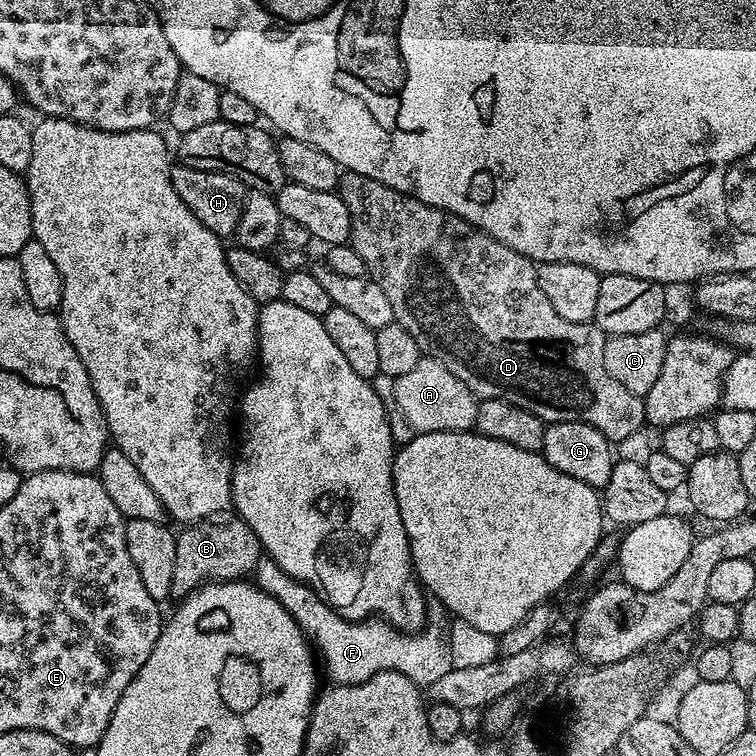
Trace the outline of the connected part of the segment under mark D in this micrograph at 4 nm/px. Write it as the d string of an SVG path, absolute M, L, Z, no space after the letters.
M345 171L341 175L338 195L342 198L342 202L346 202L346 210L350 210L352 248L358 250L358 255L362 257L365 273L371 276L374 282L378 282L378 286L382 286L386 298L390 301L390 306L394 306L395 323L410 330L410 338L414 338L414 342L418 342L421 353L428 358L438 357L446 366L446 370L450 370L462 382L466 382L466 386L475 396L478 398L496 397L510 402L514 406L522 406L522 410L530 410L530 414L534 414L539 420L548 424L558 422L589 424L594 426L594 430L598 430L609 442L627 438L629 434L639 432L645 427L643 399L630 394L630 390L626 390L626 386L614 382L614 378L610 378L610 374L606 374L606 362L602 362L605 332L601 328L597 328L595 323L566 322L566 318L554 314L554 306L550 306L546 294L542 294L542 290L538 287L536 264L533 260L518 254L518 250L510 250L510 246L498 242L490 234L486 234L470 222L466 222L446 210L430 206L418 198L407 196L404 192L394 190L374 178L366 178L357 172Z

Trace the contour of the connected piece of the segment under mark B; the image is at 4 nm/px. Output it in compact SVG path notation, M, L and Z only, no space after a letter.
M212 518L181 527L176 532L176 553L174 554L174 582L172 596L183 598L196 591L201 584L242 580L255 573L262 549L254 530L239 518Z

